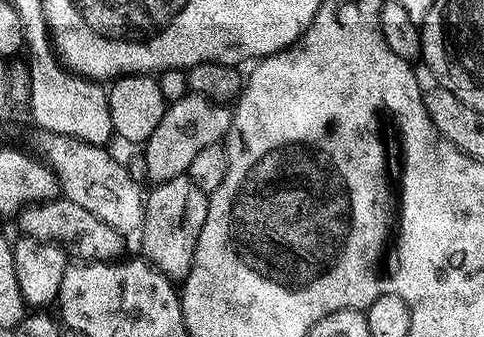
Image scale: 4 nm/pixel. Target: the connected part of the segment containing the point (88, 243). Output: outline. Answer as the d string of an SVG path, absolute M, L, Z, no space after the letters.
M65 197L25 206L19 212L17 219L21 234L48 238L68 247L72 245L76 249L75 256L83 261L116 259L123 254L120 252L123 251L126 243L124 235L108 227L102 219L95 218L90 211L86 211L78 203Z

